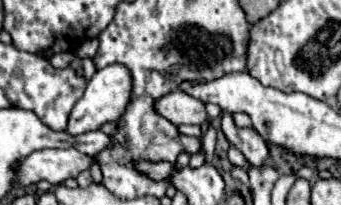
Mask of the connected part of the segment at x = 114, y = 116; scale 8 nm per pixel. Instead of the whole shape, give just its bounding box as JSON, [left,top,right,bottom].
[66,64,132,136]

